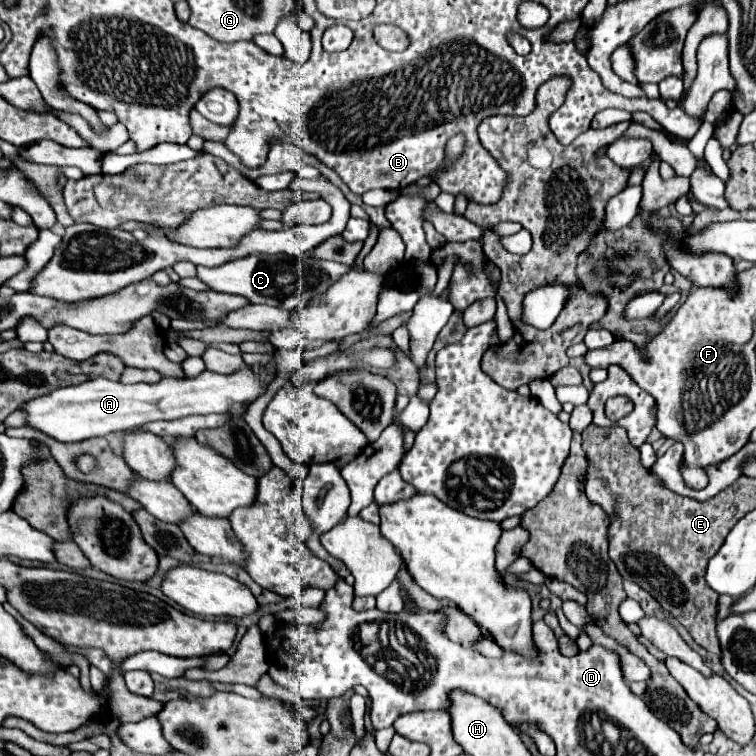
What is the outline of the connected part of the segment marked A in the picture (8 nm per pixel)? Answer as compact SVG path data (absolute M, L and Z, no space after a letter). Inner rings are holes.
M246 367L234 375L220 375L214 371L204 371L192 379L162 379L160 383L136 383L124 385L114 383L104 377L92 381L56 389L44 397L34 397L26 401L20 409L26 411L26 425L42 431L44 435L60 441L74 443L92 437L104 437L116 431L130 431L142 427L150 421L160 419L180 419L188 415L208 415L226 413L230 403L246 403L260 397L266 389L258 375Z

